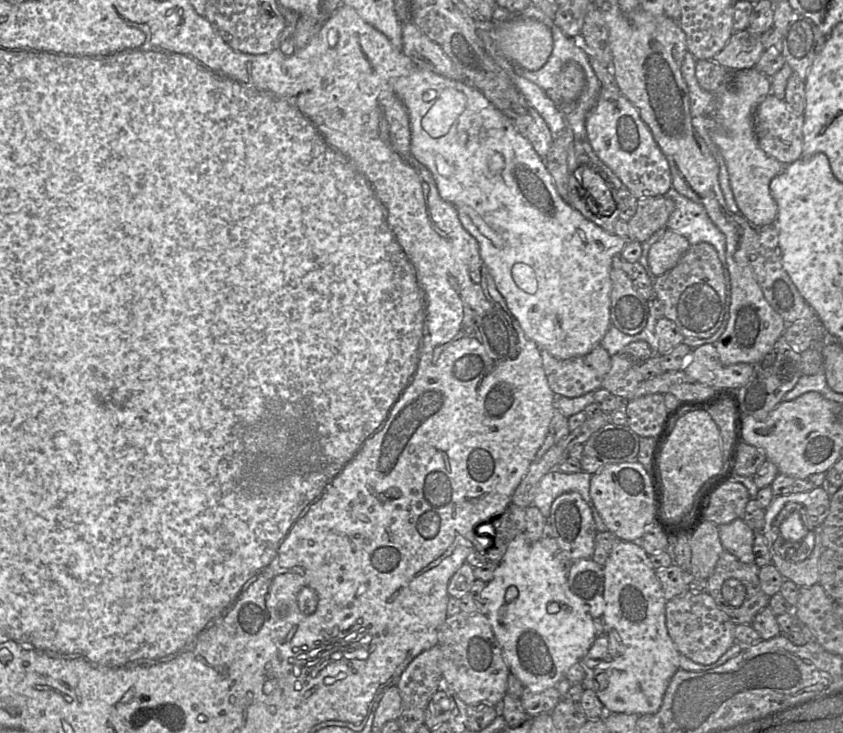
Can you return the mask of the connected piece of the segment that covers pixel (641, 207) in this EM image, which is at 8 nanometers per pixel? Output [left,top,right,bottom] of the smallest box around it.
[627,195,675,243]

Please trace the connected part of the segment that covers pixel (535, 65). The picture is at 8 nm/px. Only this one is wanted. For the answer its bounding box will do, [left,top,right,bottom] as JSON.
[491,17,553,71]

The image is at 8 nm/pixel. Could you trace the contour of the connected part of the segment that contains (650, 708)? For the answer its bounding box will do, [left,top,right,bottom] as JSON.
[583,541,680,714]

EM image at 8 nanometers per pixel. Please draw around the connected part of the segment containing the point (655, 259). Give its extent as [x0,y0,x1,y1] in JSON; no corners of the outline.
[648,229,690,277]

